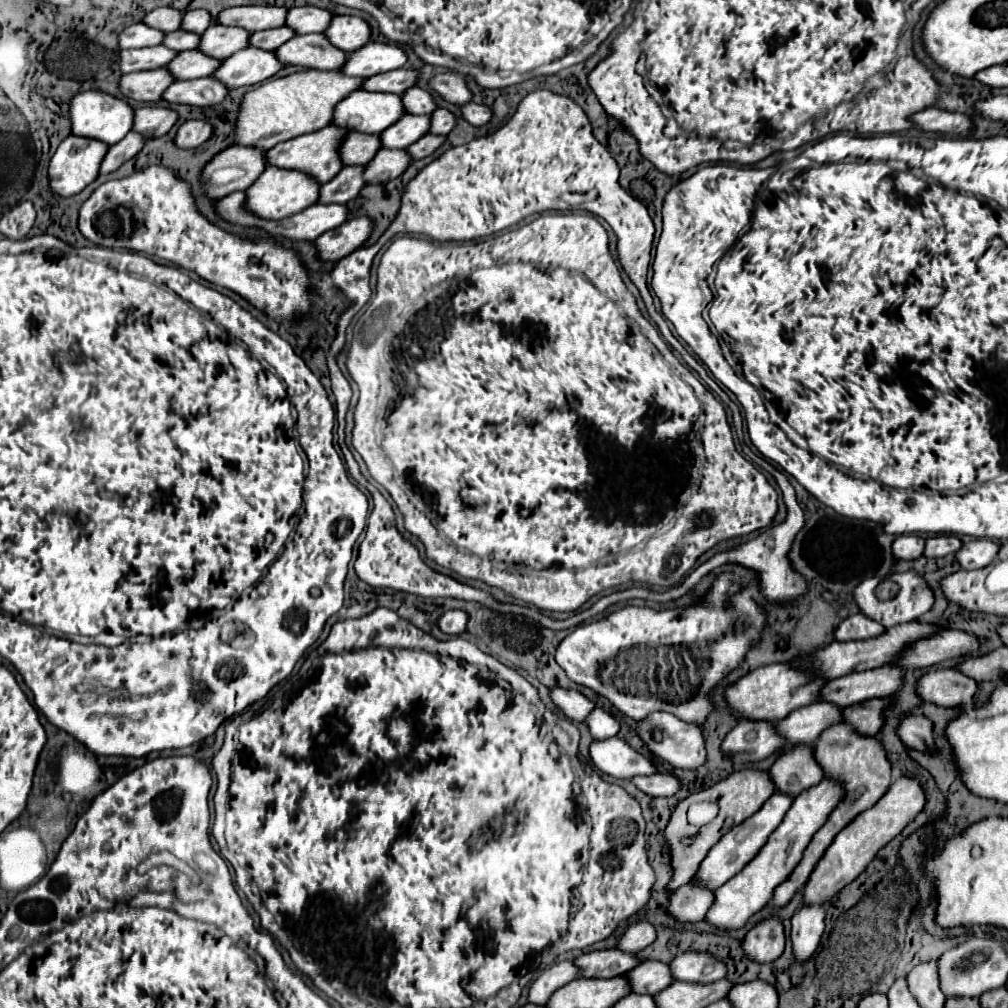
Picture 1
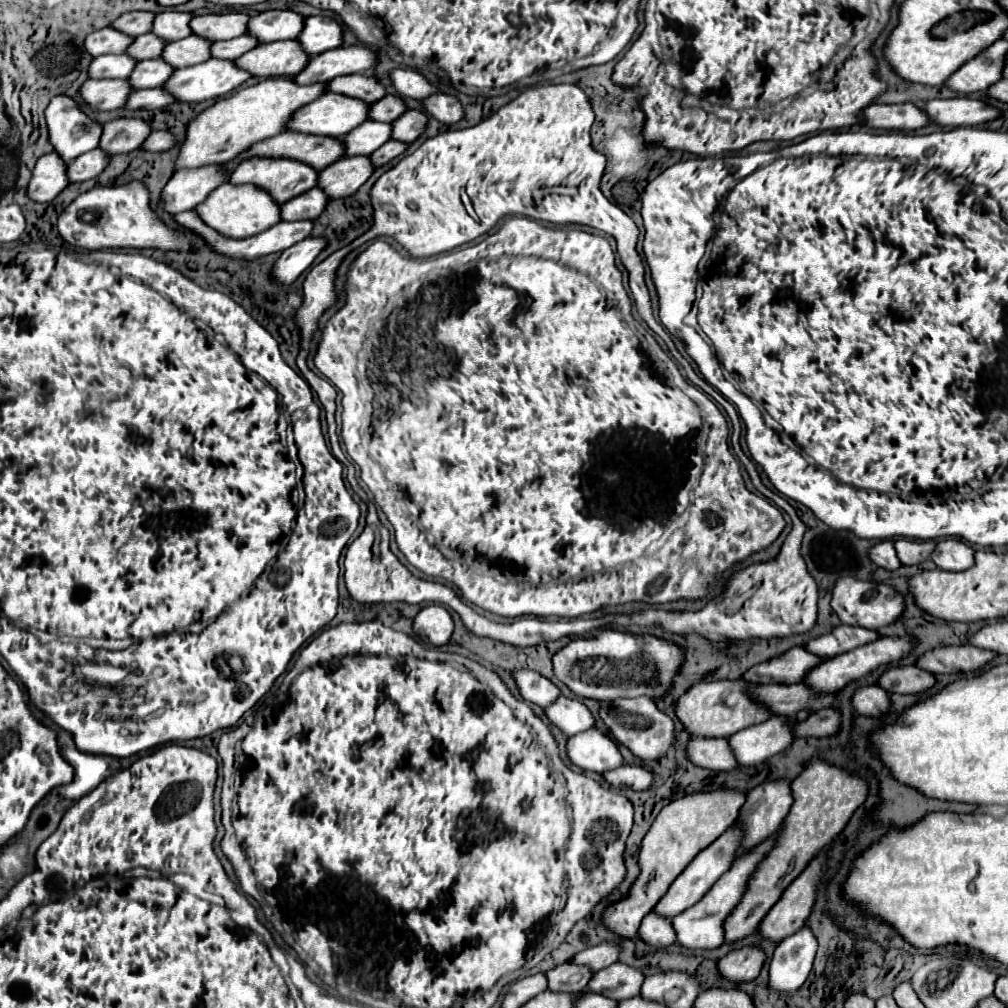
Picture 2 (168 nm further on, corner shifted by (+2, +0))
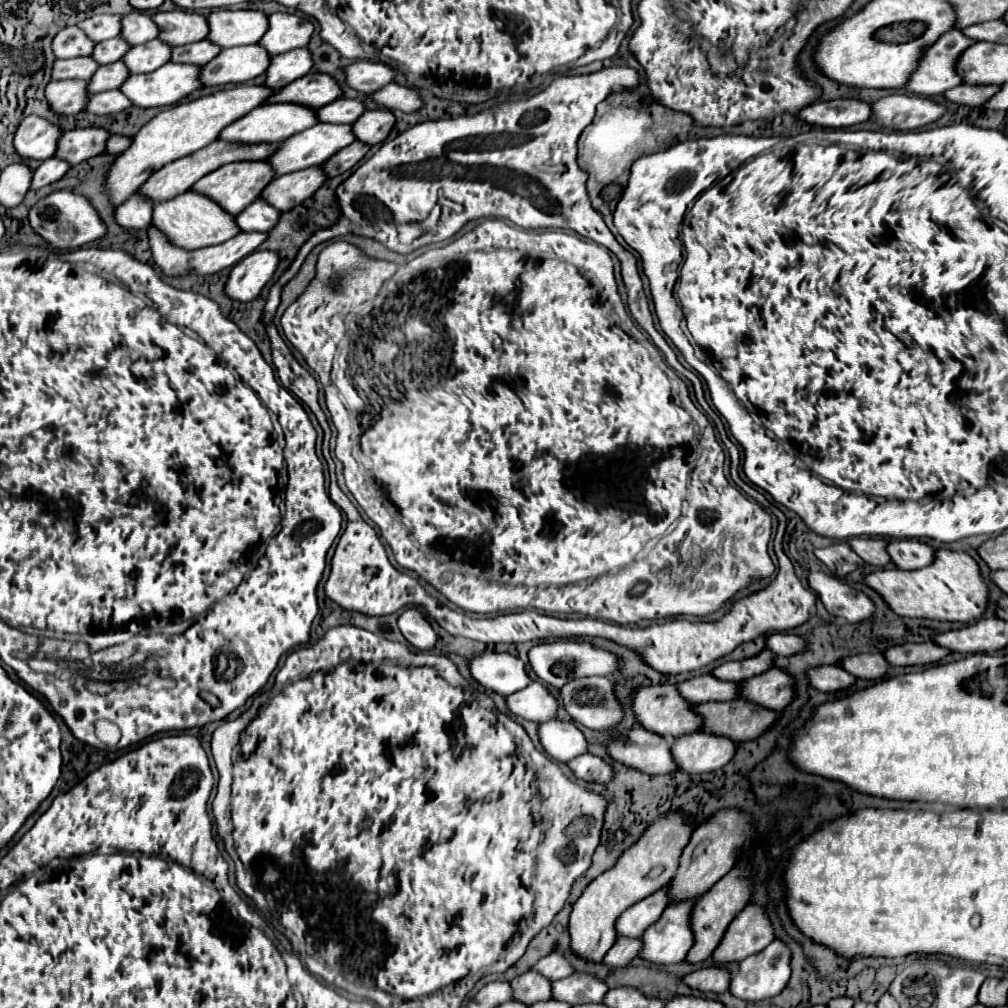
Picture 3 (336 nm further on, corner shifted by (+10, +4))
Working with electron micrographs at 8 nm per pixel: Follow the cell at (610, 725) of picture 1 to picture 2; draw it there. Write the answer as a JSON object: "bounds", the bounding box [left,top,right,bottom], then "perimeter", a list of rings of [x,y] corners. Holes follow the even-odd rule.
{"bounds":[546,697,596,735],"perimeter":[[[560,697],[550,709],[546,709],[546,715],[566,735],[578,735],[580,731],[584,733],[596,727],[596,717],[592,715],[592,711],[576,699]]]}

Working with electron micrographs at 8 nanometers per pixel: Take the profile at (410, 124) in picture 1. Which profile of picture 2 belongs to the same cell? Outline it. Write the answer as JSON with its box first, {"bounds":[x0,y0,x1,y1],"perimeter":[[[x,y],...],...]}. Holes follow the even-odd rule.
{"bounds":[344,121,392,157],"perimeter":[[[380,121],[362,123],[360,127],[356,127],[356,131],[352,131],[352,135],[344,137],[346,157],[370,155],[390,139],[392,139],[392,123],[380,123]]]}

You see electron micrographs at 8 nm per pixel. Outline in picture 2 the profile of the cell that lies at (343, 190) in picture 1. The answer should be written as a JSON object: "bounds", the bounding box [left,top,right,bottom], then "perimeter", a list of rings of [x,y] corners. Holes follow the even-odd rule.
{"bounds":[282,187,330,221],"perimeter":[[[314,187],[312,191],[306,191],[304,195],[298,195],[296,199],[290,199],[282,205],[282,221],[292,219],[316,219],[322,215],[330,201],[330,195],[324,193],[320,187]]]}

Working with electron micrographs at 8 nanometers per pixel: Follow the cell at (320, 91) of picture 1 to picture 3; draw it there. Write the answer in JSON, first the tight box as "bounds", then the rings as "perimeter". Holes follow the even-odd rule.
{"bounds":[104,85,272,205],"perimeter":[[[238,85],[238,87],[226,87],[212,95],[200,97],[196,101],[184,101],[160,111],[136,135],[132,135],[130,147],[112,161],[108,173],[104,175],[104,187],[106,187],[104,193],[108,195],[110,203],[112,205],[124,203],[140,187],[140,183],[148,179],[152,171],[216,141],[216,135],[220,129],[240,119],[240,115],[246,115],[254,107],[260,107],[264,99],[268,99],[268,95],[272,95],[272,91],[264,85]]]}

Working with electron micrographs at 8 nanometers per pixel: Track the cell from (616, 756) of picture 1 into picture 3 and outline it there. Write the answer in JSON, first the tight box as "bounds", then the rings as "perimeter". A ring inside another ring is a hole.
{"bounds":[538,719,586,763],"perimeter":[[[558,719],[538,723],[538,737],[544,751],[562,763],[586,753],[586,739],[574,723],[564,723]]]}

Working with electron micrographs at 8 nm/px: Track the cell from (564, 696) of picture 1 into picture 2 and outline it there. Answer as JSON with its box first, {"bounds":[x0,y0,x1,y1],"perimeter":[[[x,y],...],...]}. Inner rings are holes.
{"bounds":[514,671,560,709],"perimeter":[[[518,671],[514,673],[514,679],[522,697],[530,703],[540,705],[542,709],[550,707],[560,699],[560,689],[536,671]]]}

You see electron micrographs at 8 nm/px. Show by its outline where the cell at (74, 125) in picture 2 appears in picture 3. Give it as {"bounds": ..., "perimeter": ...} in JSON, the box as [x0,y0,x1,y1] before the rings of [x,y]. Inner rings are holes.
{"bounds":[14,115,60,161],"perimeter":[[[30,115],[22,119],[14,133],[14,151],[24,161],[46,161],[52,157],[52,151],[56,151],[56,139],[60,139],[60,135],[60,127],[52,127],[46,119]]]}

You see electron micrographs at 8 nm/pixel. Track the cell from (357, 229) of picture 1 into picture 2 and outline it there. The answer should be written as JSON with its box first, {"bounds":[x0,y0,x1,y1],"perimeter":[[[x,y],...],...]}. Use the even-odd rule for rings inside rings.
{"bounds":[272,237,328,283],"perimeter":[[[308,237],[296,245],[292,245],[290,249],[286,249],[280,259],[276,261],[272,275],[276,275],[276,281],[282,283],[294,283],[312,263],[314,259],[324,251],[324,247],[328,245],[326,237]]]}

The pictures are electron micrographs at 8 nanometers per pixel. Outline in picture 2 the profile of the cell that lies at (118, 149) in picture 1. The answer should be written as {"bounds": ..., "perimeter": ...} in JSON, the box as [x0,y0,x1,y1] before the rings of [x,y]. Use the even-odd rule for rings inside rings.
{"bounds":[68,149,110,183],"perimeter":[[[96,149],[96,151],[88,151],[80,157],[76,157],[70,165],[68,165],[68,175],[72,179],[72,183],[82,183],[82,181],[88,181],[88,179],[94,179],[98,177],[110,163],[110,155],[102,149]]]}

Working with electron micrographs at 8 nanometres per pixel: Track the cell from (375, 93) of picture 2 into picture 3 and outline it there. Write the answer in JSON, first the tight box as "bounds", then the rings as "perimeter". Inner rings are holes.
{"bounds":[266,73,342,107],"perimeter":[[[308,73],[284,89],[276,91],[266,99],[266,103],[296,103],[304,107],[324,107],[324,103],[330,103],[342,95],[336,81],[326,73]]]}

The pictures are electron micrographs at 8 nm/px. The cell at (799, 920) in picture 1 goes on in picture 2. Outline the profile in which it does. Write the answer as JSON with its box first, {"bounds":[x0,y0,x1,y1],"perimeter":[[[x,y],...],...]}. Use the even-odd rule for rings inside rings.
{"bounds":[770,927,818,991],"perimeter":[[[810,927],[778,943],[770,961],[770,987],[776,991],[796,991],[810,975],[818,941]]]}

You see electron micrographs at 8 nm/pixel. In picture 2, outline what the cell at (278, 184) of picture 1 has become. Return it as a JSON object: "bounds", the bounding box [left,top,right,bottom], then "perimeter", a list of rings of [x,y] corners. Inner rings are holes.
{"bounds":[196,183,282,239],"perimeter":[[[224,183],[224,187],[218,187],[212,197],[208,197],[204,203],[200,203],[196,207],[196,211],[200,213],[202,219],[206,219],[206,223],[210,223],[216,231],[220,231],[222,235],[234,237],[234,239],[244,239],[250,235],[256,235],[276,223],[282,221],[280,217],[280,203],[274,201],[274,197],[264,191],[262,187],[256,185],[232,185],[232,183]]]}

